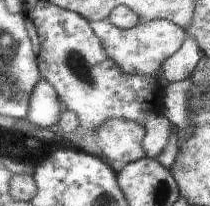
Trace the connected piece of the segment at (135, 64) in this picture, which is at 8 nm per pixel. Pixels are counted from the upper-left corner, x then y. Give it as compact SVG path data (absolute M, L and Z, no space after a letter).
M154 19L151 21L140 21L135 27L127 29L119 29L115 27L113 23L108 20L103 21L90 21L89 25L91 29L99 37L105 53L129 75L143 75L147 77L149 81L151 79L157 79L159 83L166 88L169 85L169 81L163 77L161 69L163 69L163 63L175 55L183 41L187 39L186 31L183 31L181 27L175 25L168 19Z

